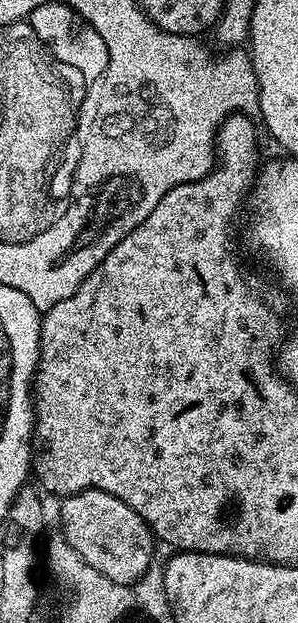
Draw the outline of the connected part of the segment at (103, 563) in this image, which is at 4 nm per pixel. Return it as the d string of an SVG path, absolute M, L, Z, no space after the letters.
M79 490L68 495L64 501L60 533L87 564L107 580L125 586L132 587L136 578L144 576L153 558L155 539L148 524L130 506L111 496L108 490Z

